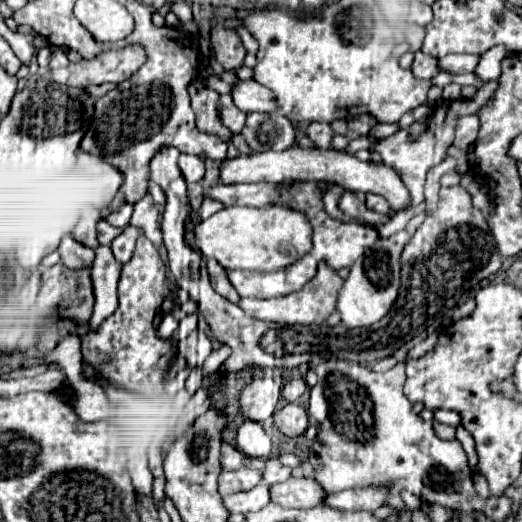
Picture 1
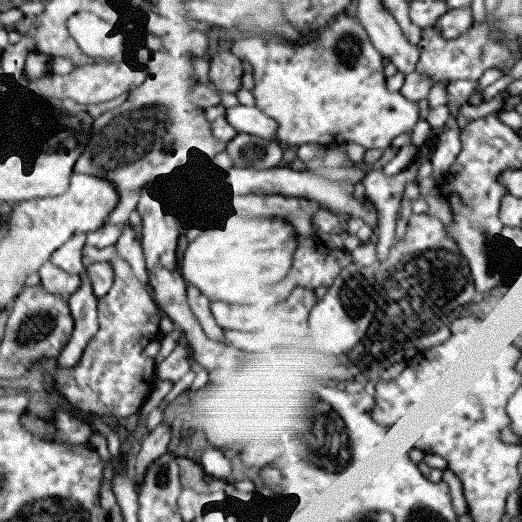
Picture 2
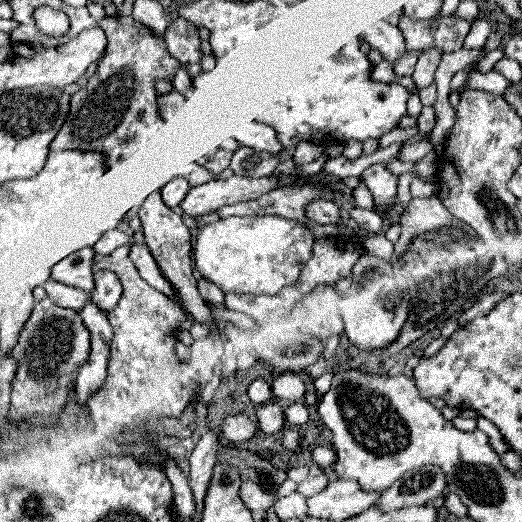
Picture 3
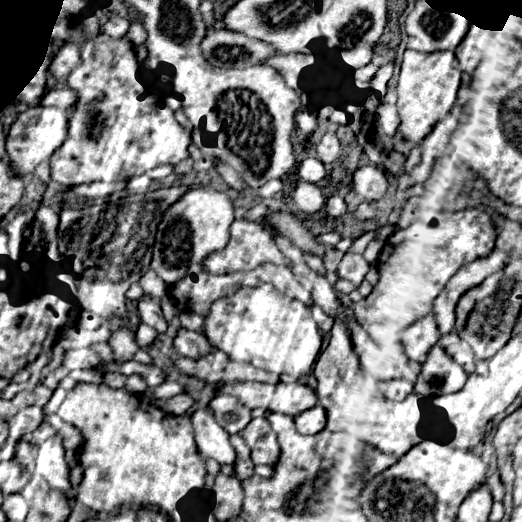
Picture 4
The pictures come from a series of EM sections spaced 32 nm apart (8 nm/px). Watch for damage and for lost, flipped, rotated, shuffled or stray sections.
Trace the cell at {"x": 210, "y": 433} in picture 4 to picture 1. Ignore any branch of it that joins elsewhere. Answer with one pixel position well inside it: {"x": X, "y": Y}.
{"x": 249, "y": 95}

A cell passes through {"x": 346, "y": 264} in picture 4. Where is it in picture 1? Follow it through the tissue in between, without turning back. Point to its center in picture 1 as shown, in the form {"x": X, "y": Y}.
{"x": 197, "y": 347}

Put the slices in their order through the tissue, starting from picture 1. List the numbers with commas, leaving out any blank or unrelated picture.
1, 2, 3, 4

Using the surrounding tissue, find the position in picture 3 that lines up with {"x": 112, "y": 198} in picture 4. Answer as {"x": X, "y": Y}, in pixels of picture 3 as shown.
{"x": 465, "y": 304}

